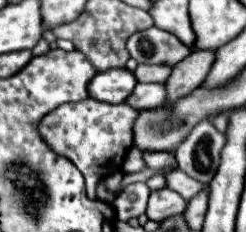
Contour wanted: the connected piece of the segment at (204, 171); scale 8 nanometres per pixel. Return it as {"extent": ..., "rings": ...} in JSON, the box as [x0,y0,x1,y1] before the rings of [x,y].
{"extent":[176,121,226,183],"rings":[[[210,121],[196,125],[186,141],[176,149],[178,167],[196,181],[210,183],[220,165],[220,151],[226,143],[224,133],[216,131]]]}

